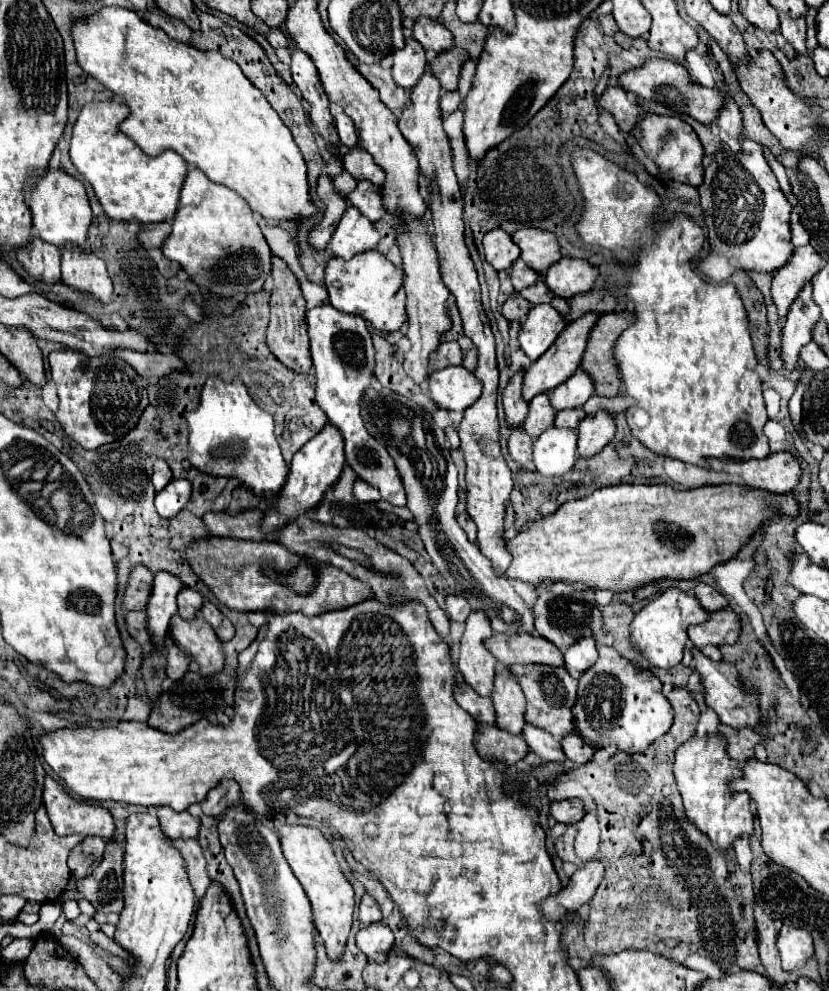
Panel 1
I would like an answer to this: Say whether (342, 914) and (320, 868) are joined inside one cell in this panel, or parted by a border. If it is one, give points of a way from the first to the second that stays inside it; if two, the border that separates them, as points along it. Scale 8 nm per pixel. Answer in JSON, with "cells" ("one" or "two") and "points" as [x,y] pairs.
{"cells":"one","points":[[326,895]]}

